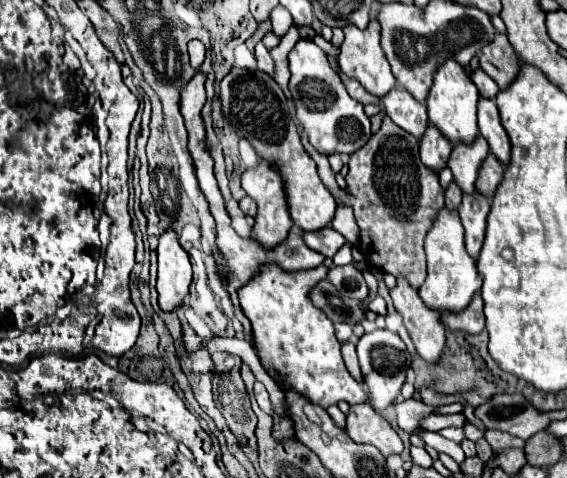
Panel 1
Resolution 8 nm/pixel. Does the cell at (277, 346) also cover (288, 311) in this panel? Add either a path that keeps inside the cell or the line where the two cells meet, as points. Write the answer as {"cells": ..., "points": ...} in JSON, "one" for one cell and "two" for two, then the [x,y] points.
{"cells":"one","points":[[275,343]]}

